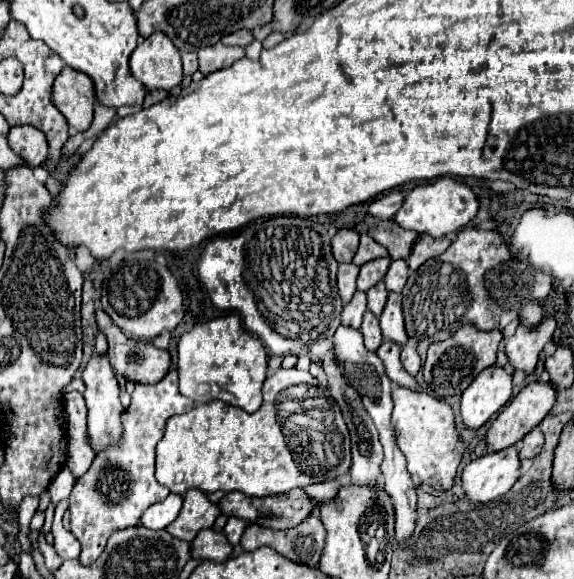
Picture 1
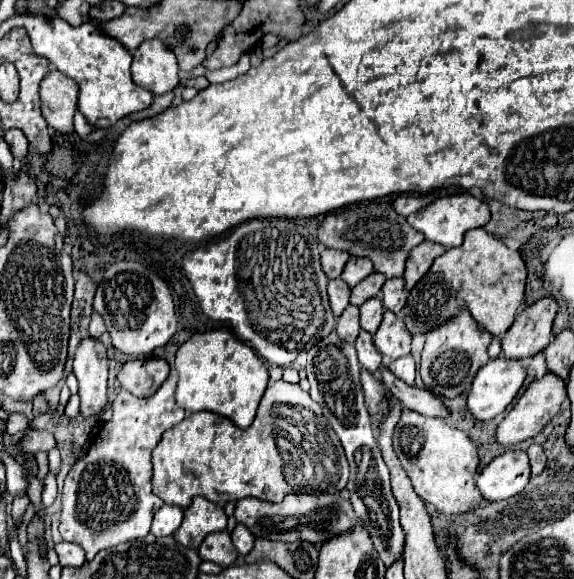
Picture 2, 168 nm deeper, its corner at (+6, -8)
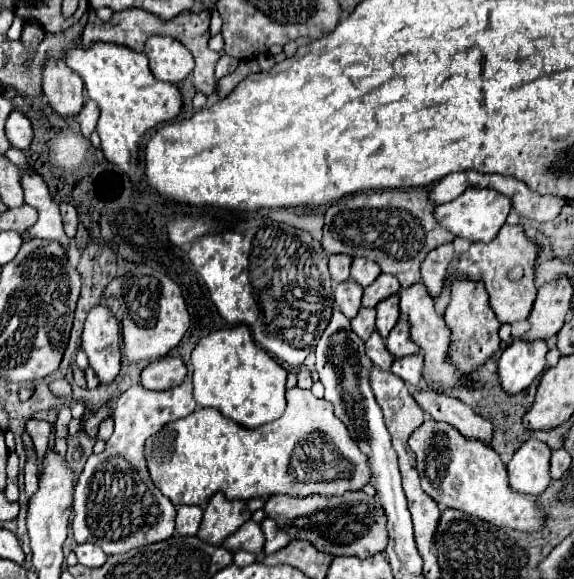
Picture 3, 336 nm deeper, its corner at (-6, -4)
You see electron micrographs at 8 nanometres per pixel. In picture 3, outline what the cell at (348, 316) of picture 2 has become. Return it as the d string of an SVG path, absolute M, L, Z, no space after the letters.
M360 308L356 318L352 320L352 330L362 338L362 340L368 340L370 334L376 330L374 328L374 318L376 318L376 312L374 308Z

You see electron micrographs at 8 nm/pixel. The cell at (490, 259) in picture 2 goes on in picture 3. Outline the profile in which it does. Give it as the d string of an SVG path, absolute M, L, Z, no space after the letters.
M504 224L498 236L488 242L476 242L464 252L452 266L452 272L446 280L446 288L450 288L456 280L480 280L490 294L490 308L494 310L500 324L512 324L528 318L528 312L536 298L534 286L534 260L538 254L538 246L524 236L522 226Z

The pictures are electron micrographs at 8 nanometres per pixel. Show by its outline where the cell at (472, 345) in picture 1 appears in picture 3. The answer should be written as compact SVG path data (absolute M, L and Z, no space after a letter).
M456 280L458 284L452 286L452 300L444 312L444 320L450 328L450 350L448 350L448 362L464 376L478 370L488 358L492 358L500 350L500 322L496 320L490 304L488 304L488 292L484 290L484 284L472 282L472 280Z

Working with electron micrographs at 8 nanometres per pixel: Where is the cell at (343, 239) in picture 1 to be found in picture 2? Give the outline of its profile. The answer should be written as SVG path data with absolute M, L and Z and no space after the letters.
M326 248L326 250L322 252L320 262L322 262L324 274L328 276L328 280L340 278L340 274L342 274L348 258L350 258L348 252L340 252L340 250L330 250L330 248Z

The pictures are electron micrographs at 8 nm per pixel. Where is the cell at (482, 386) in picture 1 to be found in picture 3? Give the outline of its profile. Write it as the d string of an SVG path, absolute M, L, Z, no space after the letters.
M544 340L512 342L500 356L498 382L506 394L520 394L544 370L548 348Z

